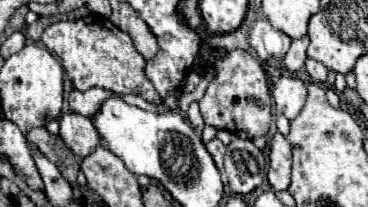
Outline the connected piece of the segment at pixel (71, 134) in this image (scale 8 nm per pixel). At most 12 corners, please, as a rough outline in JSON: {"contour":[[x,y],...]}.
{"contour":[[60,116],[60,138],[76,156],[100,144],[92,120]]}

